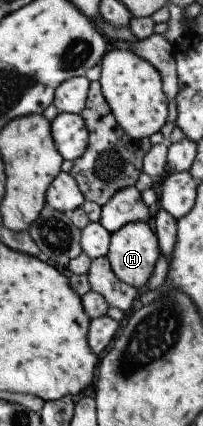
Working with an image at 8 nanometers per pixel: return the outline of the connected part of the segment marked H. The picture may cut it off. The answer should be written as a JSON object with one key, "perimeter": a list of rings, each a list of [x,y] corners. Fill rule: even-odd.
{"perimeter":[[[145,222],[128,223],[110,233],[106,256],[111,271],[136,290],[147,283],[159,254],[157,238]]]}

